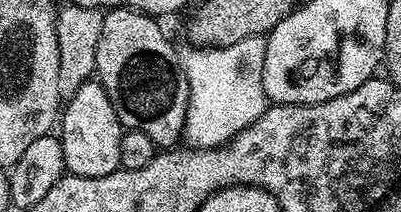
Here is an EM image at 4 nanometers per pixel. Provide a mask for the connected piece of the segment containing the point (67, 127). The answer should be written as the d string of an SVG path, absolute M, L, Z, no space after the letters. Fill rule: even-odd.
M87 79L75 93L65 102L60 113L60 140L64 151L64 163L67 170L76 177L99 177L112 175L120 167L120 139L124 132L116 111L112 111L112 99L108 99L108 91L97 79Z

